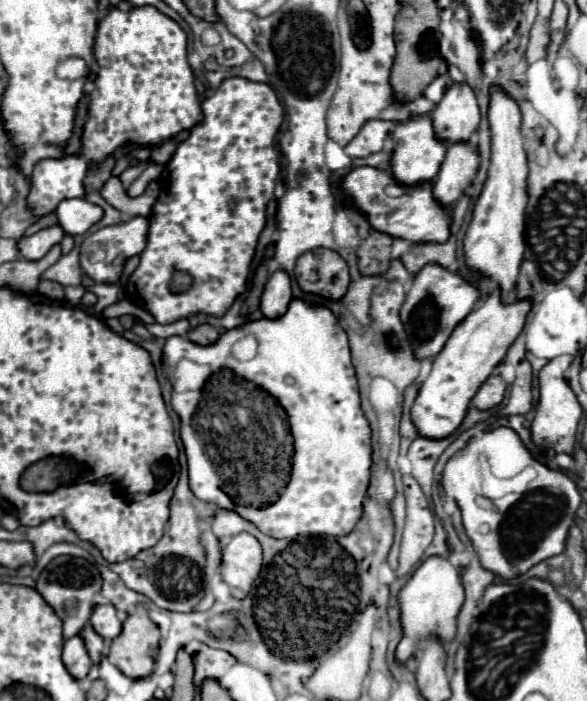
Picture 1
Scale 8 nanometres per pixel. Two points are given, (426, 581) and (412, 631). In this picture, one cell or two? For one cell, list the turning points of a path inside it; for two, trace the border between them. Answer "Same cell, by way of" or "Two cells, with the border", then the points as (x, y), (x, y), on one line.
Same cell, by way of (425, 606)

